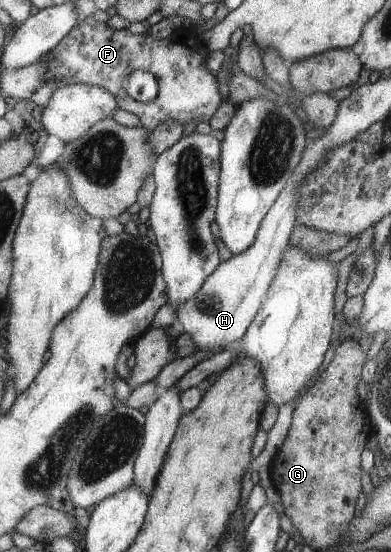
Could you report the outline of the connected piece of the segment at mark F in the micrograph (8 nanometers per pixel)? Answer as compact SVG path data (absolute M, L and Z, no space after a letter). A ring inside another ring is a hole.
M91 16L75 25L61 41L43 56L47 71L43 75L45 84L55 81L57 88L66 84L89 84L105 89L116 99L117 108L137 117L139 126L151 131L167 119L179 125L193 120L208 123L223 101L217 91L215 75L205 69L205 53L199 47L197 34L191 28L175 28L165 39L152 39L148 34L131 35L125 29L111 30L106 23L97 23ZM143 69L155 77L157 95L146 103L133 101L125 87L131 71Z

